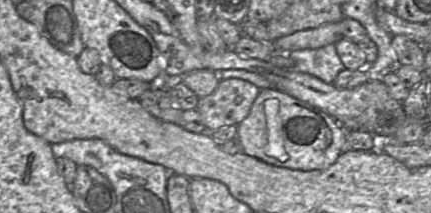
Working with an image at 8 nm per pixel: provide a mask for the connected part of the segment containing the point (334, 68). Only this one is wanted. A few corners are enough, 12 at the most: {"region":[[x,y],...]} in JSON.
{"region":[[334,44],[292,51],[288,70],[329,84],[345,69]]}

